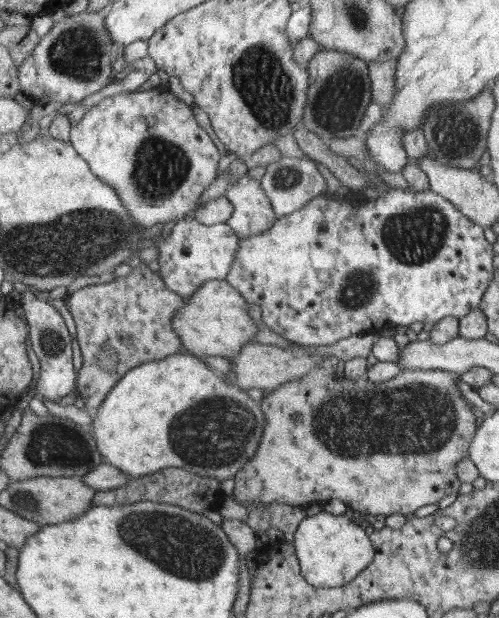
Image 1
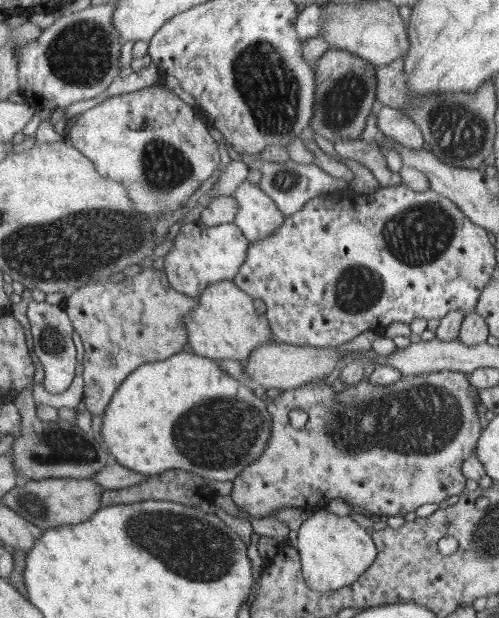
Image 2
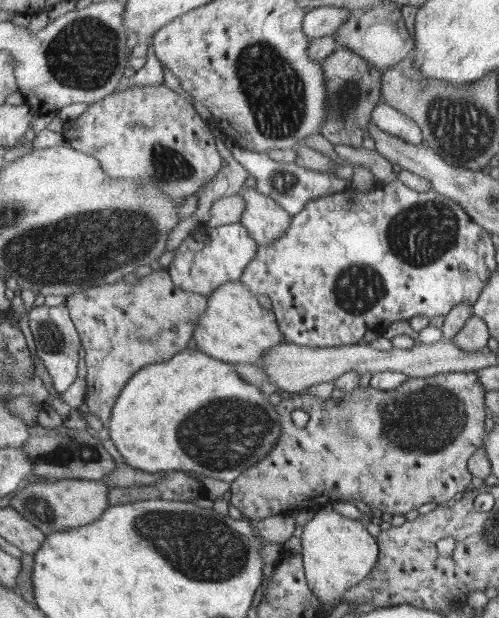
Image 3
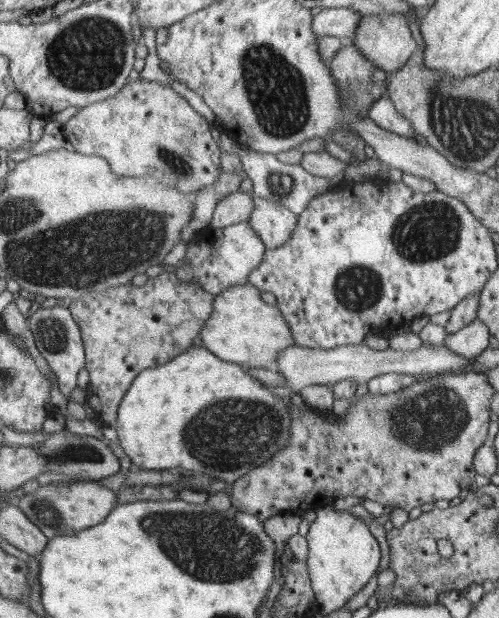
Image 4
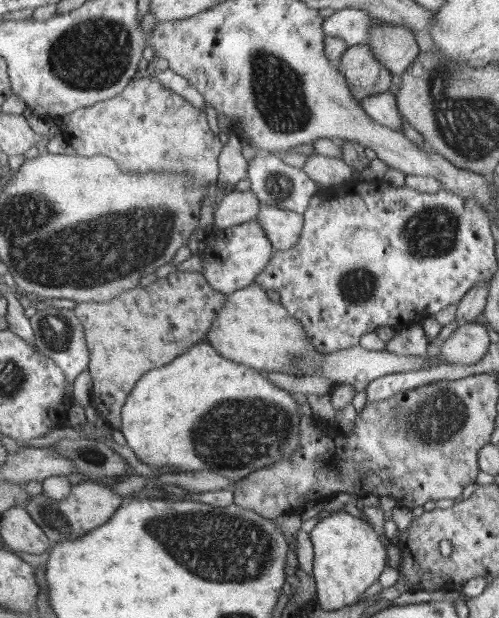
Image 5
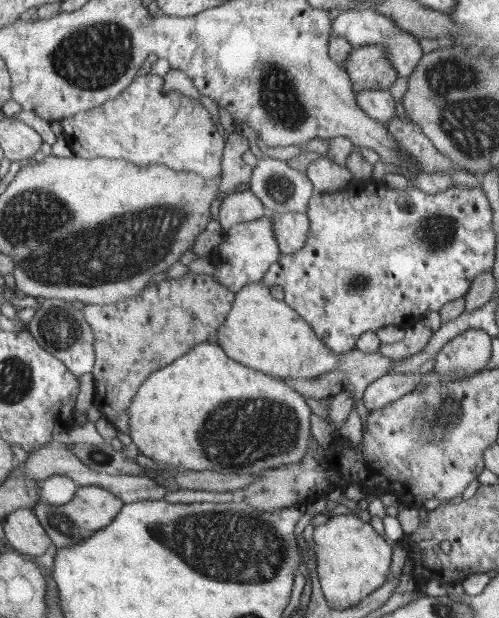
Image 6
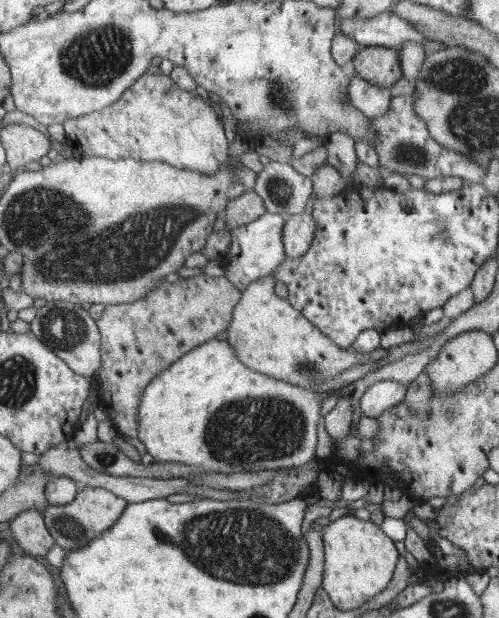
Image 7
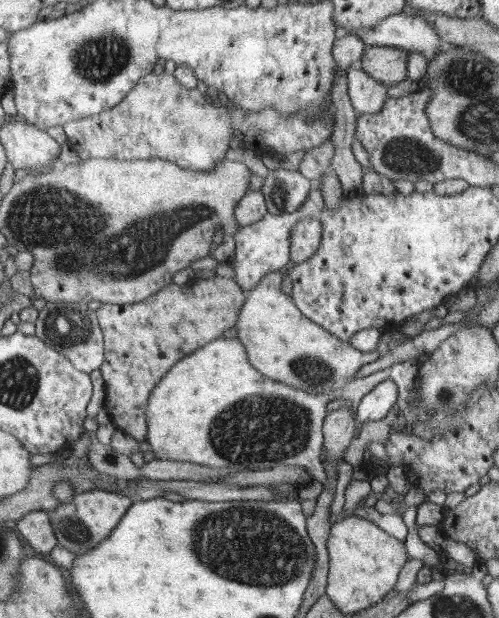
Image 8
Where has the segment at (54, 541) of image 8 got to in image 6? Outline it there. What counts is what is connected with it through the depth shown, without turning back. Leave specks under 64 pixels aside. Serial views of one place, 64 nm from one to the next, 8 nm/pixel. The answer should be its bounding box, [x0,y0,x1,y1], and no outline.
[3,509,53,558]

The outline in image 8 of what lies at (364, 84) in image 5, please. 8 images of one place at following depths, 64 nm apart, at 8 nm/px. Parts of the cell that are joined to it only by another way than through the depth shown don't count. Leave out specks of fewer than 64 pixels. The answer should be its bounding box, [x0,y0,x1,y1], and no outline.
[359,46,408,86]

